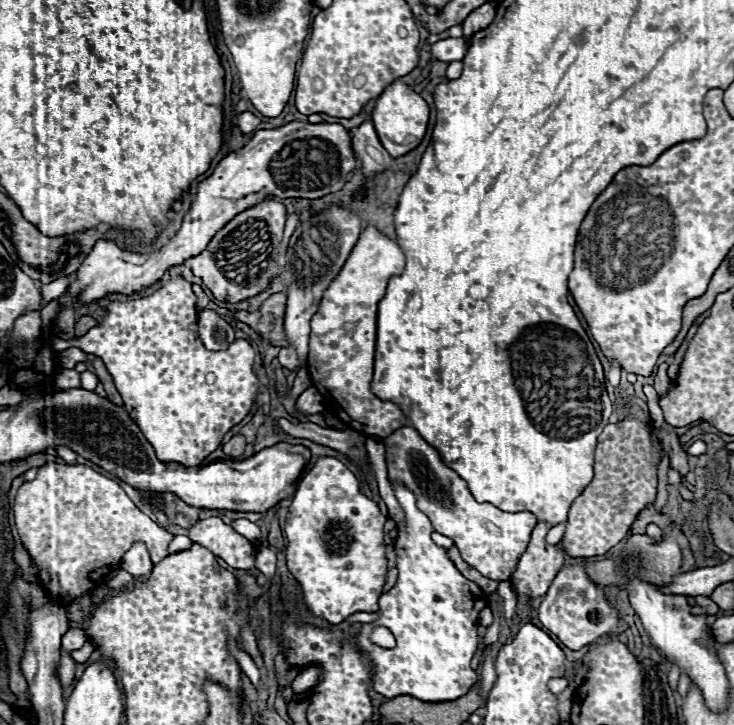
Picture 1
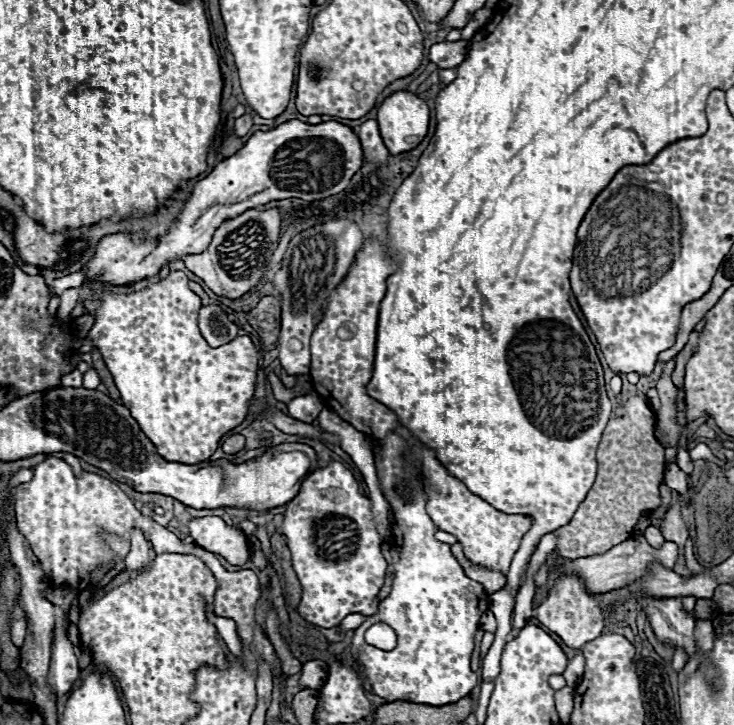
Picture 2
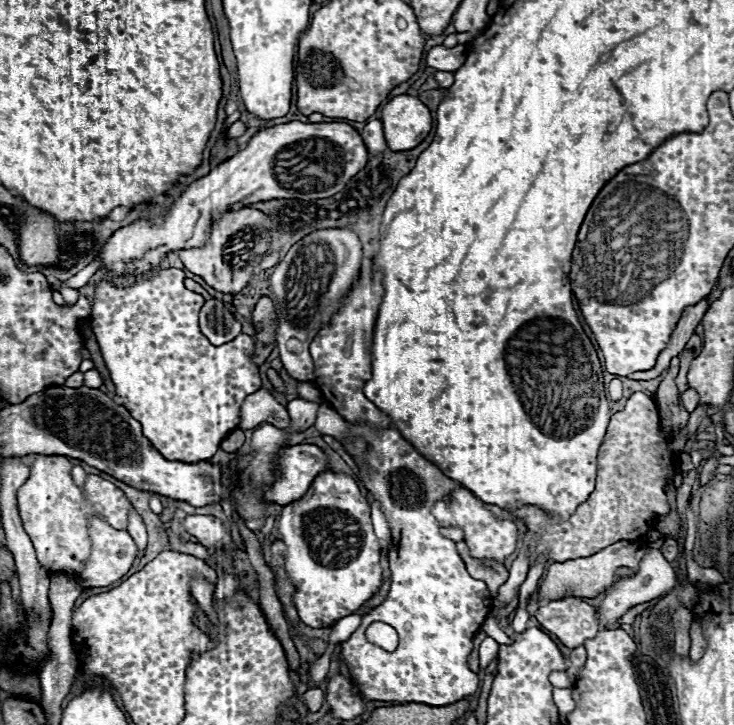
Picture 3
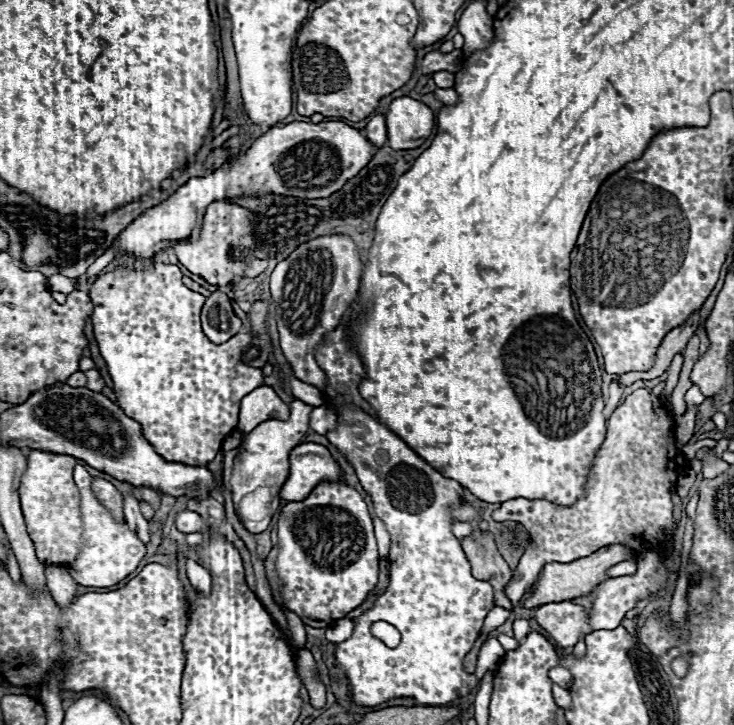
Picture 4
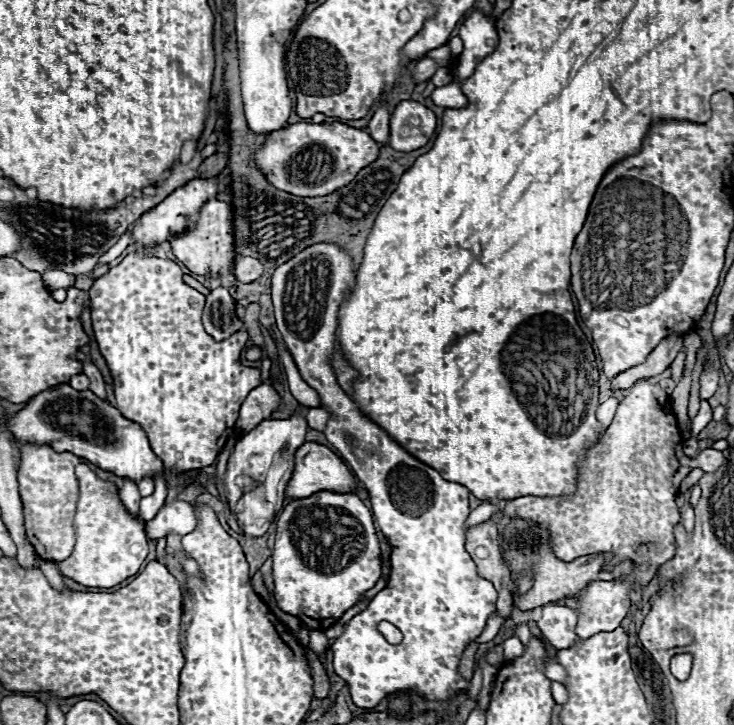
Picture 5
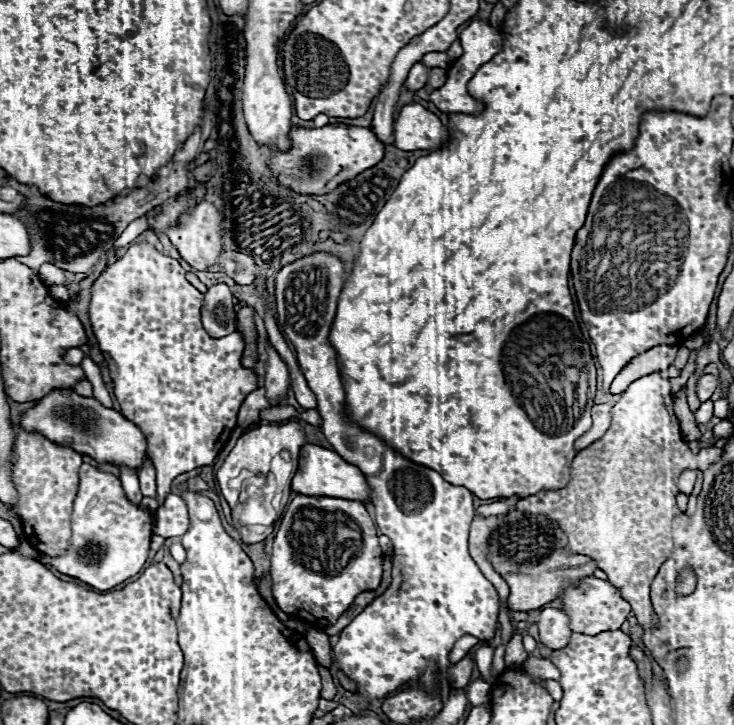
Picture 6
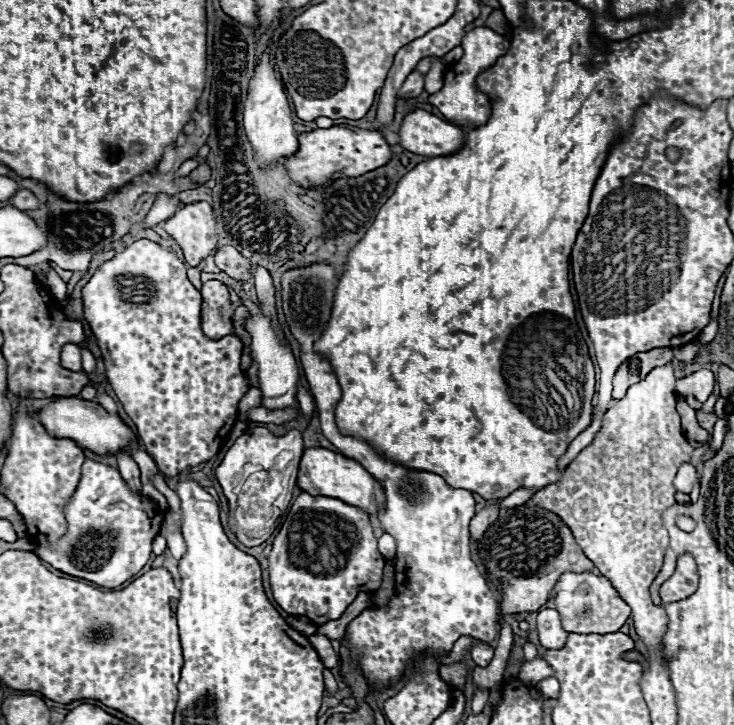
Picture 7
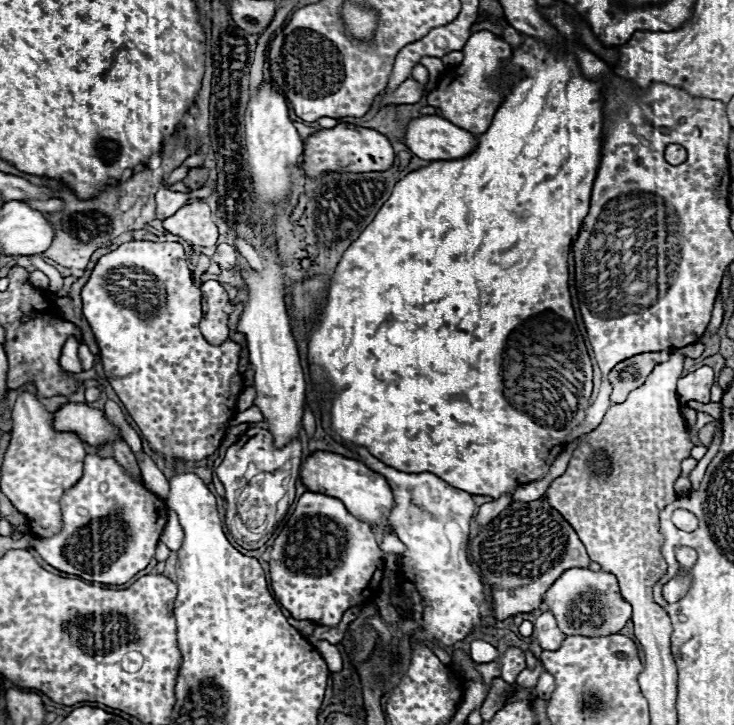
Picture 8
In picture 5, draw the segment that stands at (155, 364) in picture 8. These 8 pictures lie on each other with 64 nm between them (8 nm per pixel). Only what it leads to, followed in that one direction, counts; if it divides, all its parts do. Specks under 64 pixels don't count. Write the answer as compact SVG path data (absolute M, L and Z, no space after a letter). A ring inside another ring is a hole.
M136 250L136 252L130 252L118 266L110 268L106 274L102 274L100 278L94 280L92 288L88 290L90 294L90 302L92 302L92 326L94 326L94 336L96 336L96 342L100 346L100 352L102 356L106 358L106 364L110 368L110 374L112 374L112 380L114 380L114 396L116 396L116 408L128 416L128 420L132 422L138 422L142 426L142 430L146 432L148 440L150 440L150 446L154 450L154 454L162 460L164 468L178 468L178 470L198 470L198 468L206 468L210 466L216 456L220 454L220 450L224 448L226 440L230 438L230 434L234 432L234 426L236 426L236 420L238 420L238 410L240 410L240 404L244 400L244 396L248 396L248 392L256 386L262 384L260 380L260 370L258 368L248 368L240 362L240 356L242 356L242 350L246 346L246 340L248 340L248 334L246 332L236 332L232 334L228 340L224 342L216 342L212 340L204 328L202 328L202 322L200 322L200 316L202 316L202 308L204 308L204 296L200 292L196 292L194 288L186 286L184 280L182 280L184 272L182 268L172 262L172 260L162 260L162 258L156 258L156 256L150 256L146 254L144 250ZM158 478L158 480L156 480L156 490L154 490L154 494L140 500L140 516L142 516L142 520L148 522L148 520L152 520L152 518L158 514L158 510L164 506L166 492L168 492L168 490L166 490L164 478Z

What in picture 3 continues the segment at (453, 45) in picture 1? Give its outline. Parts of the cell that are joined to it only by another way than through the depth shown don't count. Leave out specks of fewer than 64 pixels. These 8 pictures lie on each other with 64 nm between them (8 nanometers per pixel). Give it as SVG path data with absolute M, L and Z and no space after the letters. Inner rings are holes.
M456 44L454 48L444 48L444 46L434 46L426 54L426 64L444 70L444 72L456 72L466 60L466 44Z

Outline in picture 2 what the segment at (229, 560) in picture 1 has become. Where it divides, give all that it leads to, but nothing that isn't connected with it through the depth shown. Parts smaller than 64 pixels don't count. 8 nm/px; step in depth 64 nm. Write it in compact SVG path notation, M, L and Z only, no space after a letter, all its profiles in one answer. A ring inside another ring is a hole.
M220 516L196 518L188 524L188 530L196 546L202 546L212 554L220 554L232 566L244 566L250 560L246 536L228 526Z

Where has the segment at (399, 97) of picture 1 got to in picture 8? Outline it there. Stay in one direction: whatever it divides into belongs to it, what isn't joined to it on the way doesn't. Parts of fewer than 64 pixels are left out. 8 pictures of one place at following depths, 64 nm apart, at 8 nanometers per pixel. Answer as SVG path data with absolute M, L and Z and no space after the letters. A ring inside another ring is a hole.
M418 116L406 126L404 144L424 160L454 160L470 154L476 136L440 116Z

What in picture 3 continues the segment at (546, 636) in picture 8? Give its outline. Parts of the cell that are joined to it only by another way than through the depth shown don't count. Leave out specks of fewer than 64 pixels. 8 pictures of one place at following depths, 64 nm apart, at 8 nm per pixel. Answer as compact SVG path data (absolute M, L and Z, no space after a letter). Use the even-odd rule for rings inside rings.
M564 596L544 602L536 610L536 620L568 648L578 648L584 640L594 638L602 626L598 624L598 612L586 598Z

